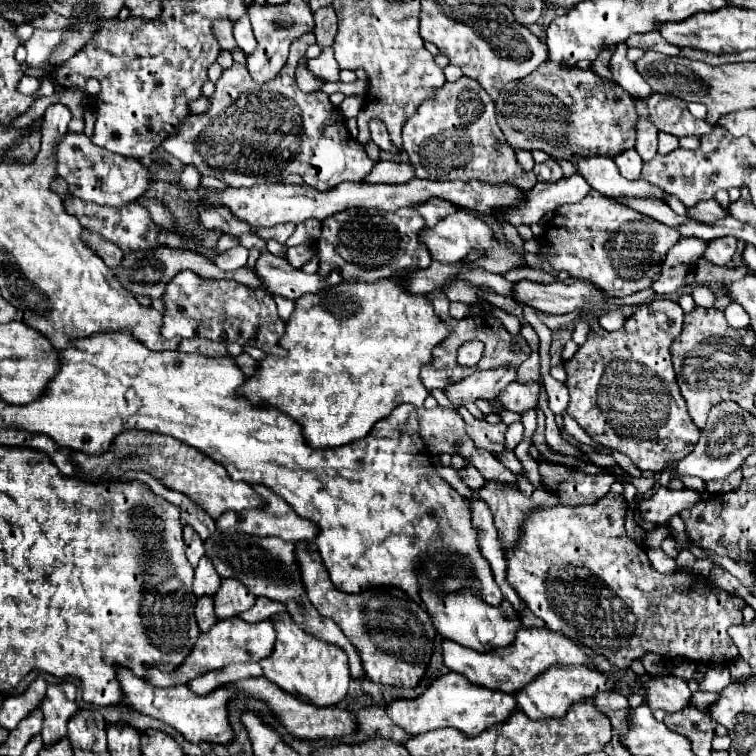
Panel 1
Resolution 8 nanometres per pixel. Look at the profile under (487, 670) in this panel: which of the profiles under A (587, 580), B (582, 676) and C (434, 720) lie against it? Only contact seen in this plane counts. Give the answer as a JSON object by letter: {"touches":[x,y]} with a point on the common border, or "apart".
{"A":{"touches":[564,635]},"B":{"touches":[551,667]},"C":{"touches":[478,684]}}

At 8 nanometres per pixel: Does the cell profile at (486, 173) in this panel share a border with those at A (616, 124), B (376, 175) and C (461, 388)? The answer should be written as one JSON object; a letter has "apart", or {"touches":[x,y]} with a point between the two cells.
{"A":{"touches":[500,128]},"B":{"touches":[413,168]},"C":"apart"}

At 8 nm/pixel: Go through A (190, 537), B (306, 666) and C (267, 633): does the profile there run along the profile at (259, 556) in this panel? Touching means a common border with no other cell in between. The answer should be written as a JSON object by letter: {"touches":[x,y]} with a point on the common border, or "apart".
{"A":{"touches":[203,547]},"B":{"touches":[322,639]},"C":"apart"}

